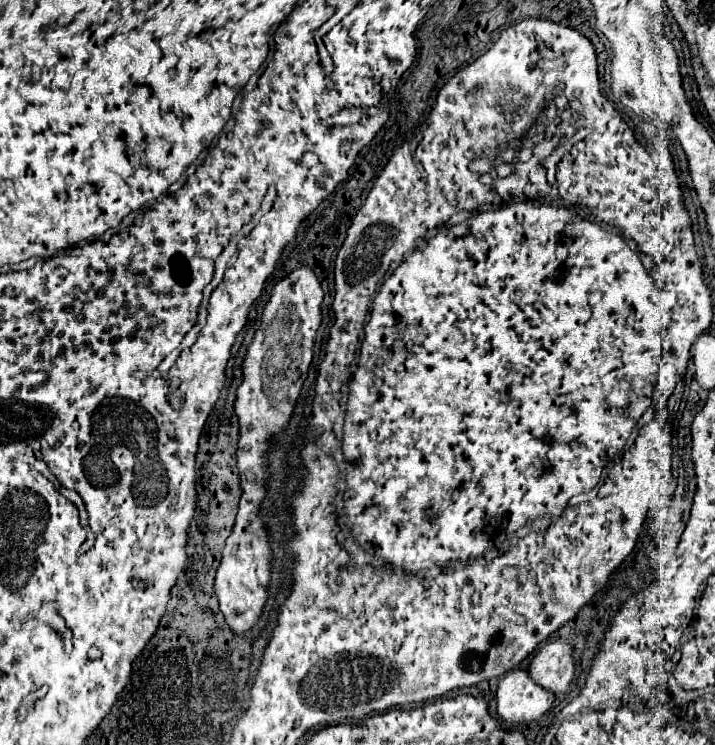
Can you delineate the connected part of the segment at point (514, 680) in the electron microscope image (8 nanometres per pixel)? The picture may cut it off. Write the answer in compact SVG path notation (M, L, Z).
M528 670L508 672L498 686L498 716L508 722L532 722L552 708L556 694L534 684Z

